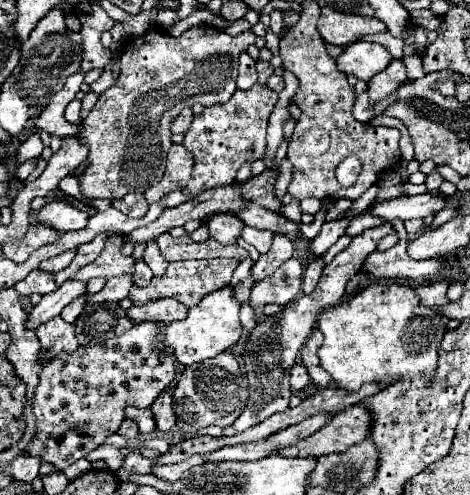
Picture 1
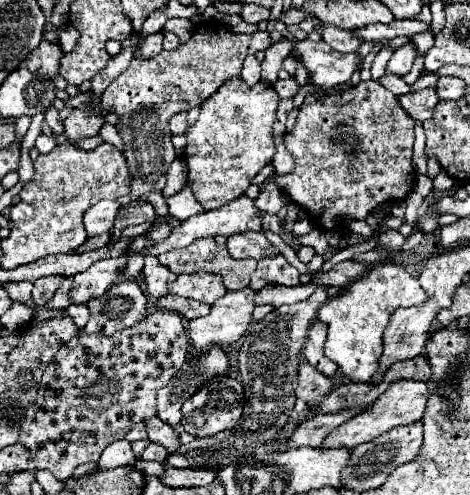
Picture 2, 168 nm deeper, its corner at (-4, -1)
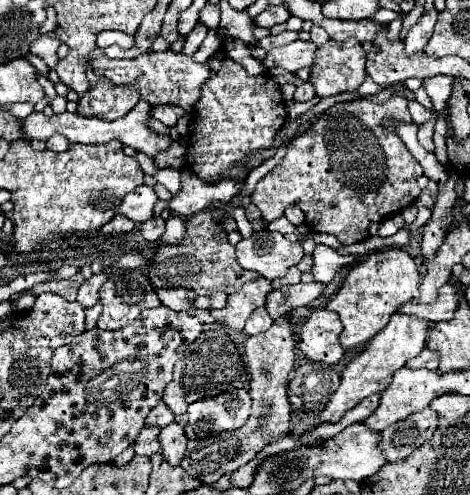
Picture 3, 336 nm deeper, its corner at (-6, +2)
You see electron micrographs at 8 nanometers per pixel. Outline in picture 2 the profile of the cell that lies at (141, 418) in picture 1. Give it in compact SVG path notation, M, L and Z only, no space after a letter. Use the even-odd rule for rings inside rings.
M157 416L145 420L145 428L147 428L149 440L151 440L151 442L157 442L157 444L161 444L161 446L165 446L169 454L179 448L177 432L175 432L169 424L165 424L163 420L159 420Z

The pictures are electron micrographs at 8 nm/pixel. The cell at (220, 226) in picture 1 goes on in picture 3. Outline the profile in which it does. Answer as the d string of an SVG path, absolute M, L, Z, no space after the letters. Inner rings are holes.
M271 231L255 233L237 243L239 265L257 271L269 281L283 277L289 267L299 265L303 255L303 245L299 241L289 241L281 233Z

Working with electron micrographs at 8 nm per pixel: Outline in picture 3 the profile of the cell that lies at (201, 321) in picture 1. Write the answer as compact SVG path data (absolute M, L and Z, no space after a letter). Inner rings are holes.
M257 277L251 283L245 283L237 293L229 295L227 305L221 311L213 311L217 319L221 319L233 331L241 331L245 327L247 317L255 311L255 307L263 307L267 295L273 291L271 281L265 277Z

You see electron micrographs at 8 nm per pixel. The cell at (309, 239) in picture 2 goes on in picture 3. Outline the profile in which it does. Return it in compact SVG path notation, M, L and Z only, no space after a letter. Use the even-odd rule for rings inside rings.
M317 245L315 253L313 253L313 259L315 259L313 277L321 285L329 285L341 267L353 265L355 261L359 261L359 257L353 257L353 255L343 257L335 249L325 247L325 245Z

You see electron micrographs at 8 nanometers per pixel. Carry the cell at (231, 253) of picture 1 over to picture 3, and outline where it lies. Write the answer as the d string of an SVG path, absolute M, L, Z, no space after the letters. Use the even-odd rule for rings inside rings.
M201 211L186 219L187 232L181 243L175 245L159 245L149 261L149 273L153 287L157 289L175 289L187 287L197 295L211 295L215 291L235 293L247 281L259 277L255 271L247 271L237 265L235 247L227 241L227 233L219 225L219 221L209 211Z

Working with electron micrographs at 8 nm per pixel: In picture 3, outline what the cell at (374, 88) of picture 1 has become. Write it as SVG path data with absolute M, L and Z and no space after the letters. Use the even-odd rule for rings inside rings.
M431 9L431 11L421 15L421 19L409 29L409 33L405 37L407 53L415 53L415 51L419 51L419 49L423 49L427 45L431 33L433 33L435 21L437 21L437 9Z

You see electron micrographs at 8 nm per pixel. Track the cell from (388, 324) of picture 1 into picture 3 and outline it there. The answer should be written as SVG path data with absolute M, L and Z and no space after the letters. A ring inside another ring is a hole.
M399 247L373 251L365 259L353 263L339 291L325 305L325 309L339 313L343 321L343 333L339 335L341 345L347 349L367 343L371 337L375 337L375 333L389 323L389 317L395 313L395 305L419 297L419 279L419 269L413 257Z

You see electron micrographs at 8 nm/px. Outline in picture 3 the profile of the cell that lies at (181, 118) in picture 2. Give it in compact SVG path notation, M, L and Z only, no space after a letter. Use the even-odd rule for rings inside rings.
M157 105L157 107L151 109L151 117L157 119L157 121L161 121L167 127L173 127L183 113L185 113L183 109L173 107L173 105Z

